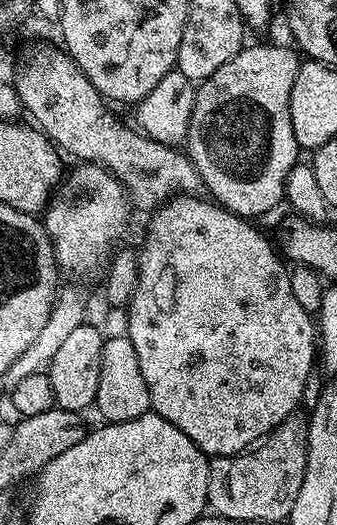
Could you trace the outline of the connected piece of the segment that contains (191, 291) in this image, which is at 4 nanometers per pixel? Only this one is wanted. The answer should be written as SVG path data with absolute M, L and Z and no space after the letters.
M183 195L175 197L169 203L163 203L149 216L150 232L140 246L138 256L138 280L131 293L127 310L127 335L136 349L136 358L140 360L140 373L144 373L144 385L148 385L148 397L153 414L164 417L184 437L195 443L207 457L220 455L238 455L254 446L276 425L280 425L289 415L299 410L298 402L306 391L306 382L310 379L310 370L316 367L316 323L306 312L304 304L298 300L294 287L290 284L290 275L283 256L257 231L251 220L234 215L224 207L206 197Z

